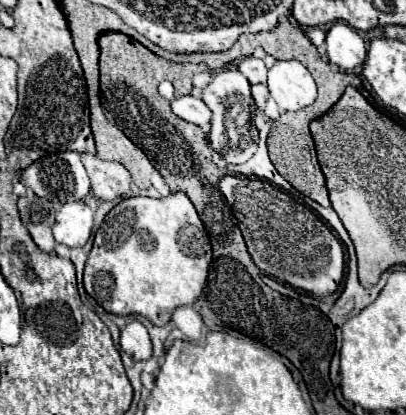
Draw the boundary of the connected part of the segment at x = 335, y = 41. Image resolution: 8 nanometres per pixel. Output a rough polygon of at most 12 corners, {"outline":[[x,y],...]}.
{"outline":[[334,23],[326,33],[326,55],[340,71],[366,59],[356,29]]}

